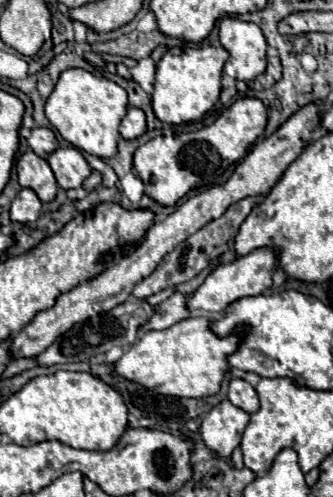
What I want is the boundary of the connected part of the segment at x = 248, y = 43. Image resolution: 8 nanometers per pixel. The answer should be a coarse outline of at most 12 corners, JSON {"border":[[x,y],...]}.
{"border":[[224,17],[224,73],[250,81],[266,69],[258,25]]}

